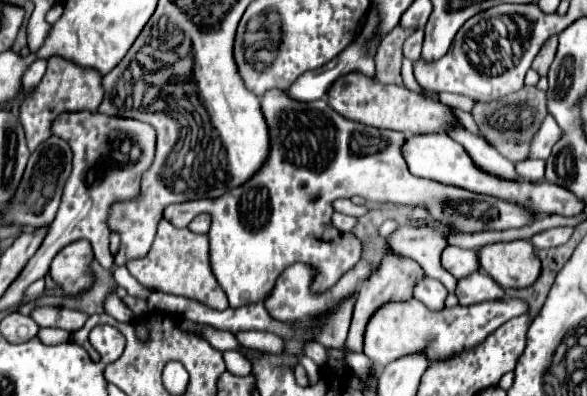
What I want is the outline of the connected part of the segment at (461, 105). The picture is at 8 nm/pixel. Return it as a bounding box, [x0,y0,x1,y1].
[439,93,475,113]

